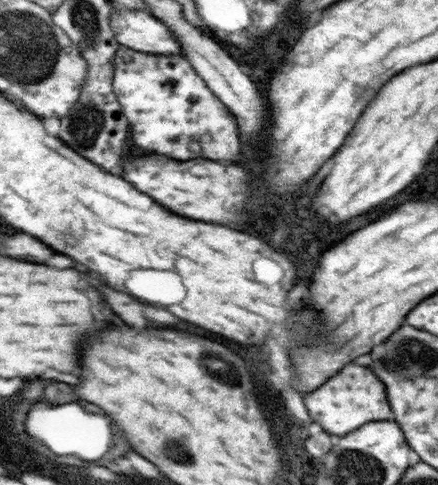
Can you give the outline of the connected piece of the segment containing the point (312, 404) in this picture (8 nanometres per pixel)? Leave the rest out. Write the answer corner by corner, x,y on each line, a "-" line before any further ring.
357,364
345,366
343,370
339,370
339,374
331,376
319,388
315,388
313,392
307,392
305,394
305,406
309,410
309,416
317,424
321,424
321,428
325,432
337,434
337,436
345,436
345,434
357,430
359,426
367,424
367,422
393,420
395,418
391,412
391,406
387,402
383,382
379,378
375,378
371,370
357,366

